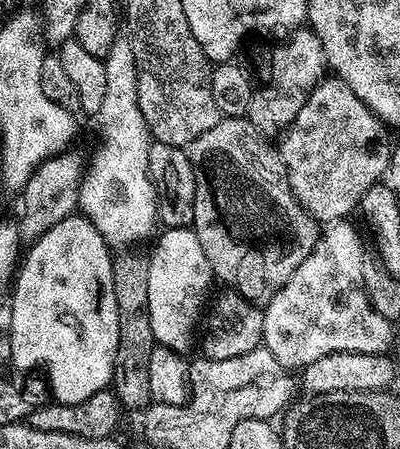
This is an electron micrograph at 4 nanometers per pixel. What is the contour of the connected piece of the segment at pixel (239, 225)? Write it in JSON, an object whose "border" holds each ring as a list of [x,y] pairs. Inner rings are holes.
{"border":[[[222,117],[211,131],[199,135],[187,146],[197,188],[191,228],[197,233],[214,278],[258,307],[266,306],[295,275],[295,267],[311,255],[319,238],[319,222],[295,199],[281,154],[269,146],[269,141],[245,117]]]}

